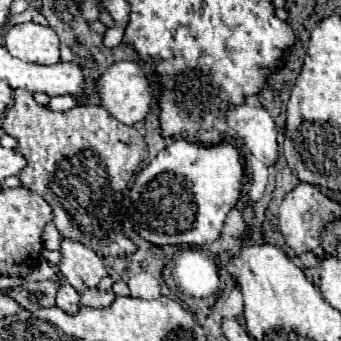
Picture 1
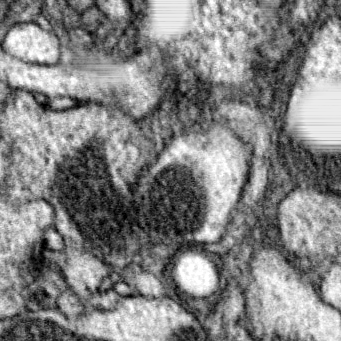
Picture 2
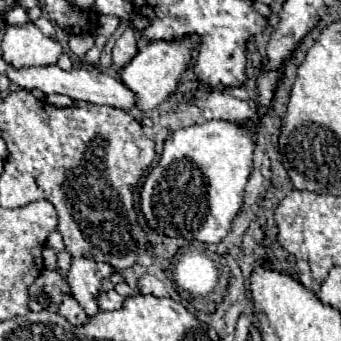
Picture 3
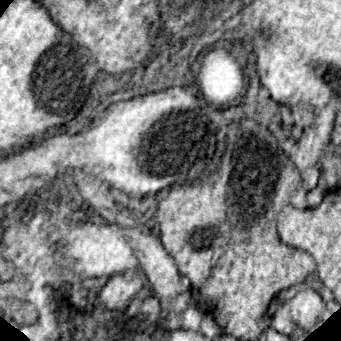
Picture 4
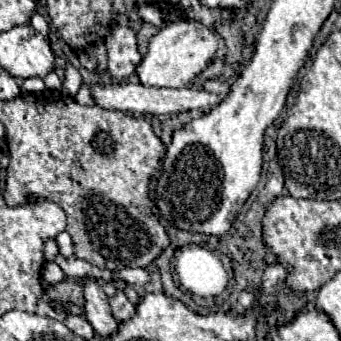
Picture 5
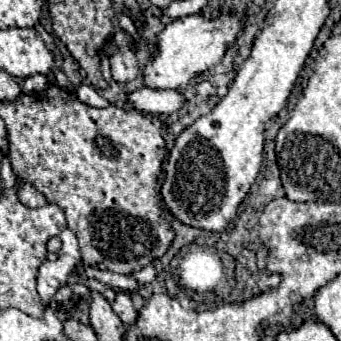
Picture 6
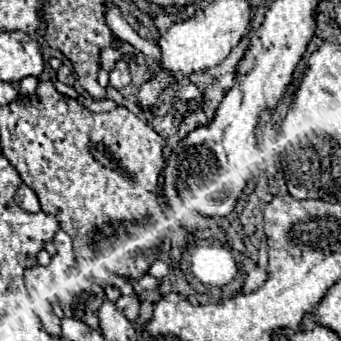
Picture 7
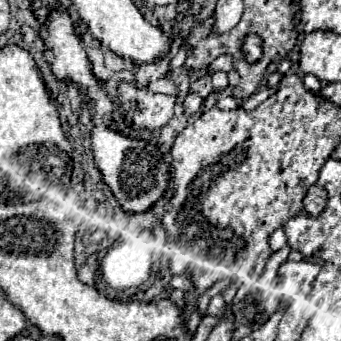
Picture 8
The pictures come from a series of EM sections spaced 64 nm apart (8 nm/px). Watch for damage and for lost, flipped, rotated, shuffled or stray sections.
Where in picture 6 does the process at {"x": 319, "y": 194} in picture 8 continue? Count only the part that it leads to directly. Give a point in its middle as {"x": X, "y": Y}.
{"x": 29, "y": 196}

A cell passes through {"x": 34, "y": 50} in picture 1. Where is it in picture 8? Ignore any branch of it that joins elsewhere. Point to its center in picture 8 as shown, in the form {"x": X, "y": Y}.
{"x": 332, "y": 58}

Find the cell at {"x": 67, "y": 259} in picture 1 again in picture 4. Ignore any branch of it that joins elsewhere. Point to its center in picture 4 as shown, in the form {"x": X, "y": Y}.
{"x": 305, "y": 153}

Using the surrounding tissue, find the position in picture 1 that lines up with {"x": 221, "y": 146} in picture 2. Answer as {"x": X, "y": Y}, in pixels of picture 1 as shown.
{"x": 221, "y": 146}

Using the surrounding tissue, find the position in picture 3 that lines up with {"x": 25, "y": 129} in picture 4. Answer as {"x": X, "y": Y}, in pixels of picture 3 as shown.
{"x": 303, "y": 98}

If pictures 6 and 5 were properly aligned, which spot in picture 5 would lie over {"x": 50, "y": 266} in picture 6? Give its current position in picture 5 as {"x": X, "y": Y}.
{"x": 50, "y": 266}

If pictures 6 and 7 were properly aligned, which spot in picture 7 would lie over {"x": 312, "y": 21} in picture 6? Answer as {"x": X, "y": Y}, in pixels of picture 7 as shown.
{"x": 306, "y": 25}

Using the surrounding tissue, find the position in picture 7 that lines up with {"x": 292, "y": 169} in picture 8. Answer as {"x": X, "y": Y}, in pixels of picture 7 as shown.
{"x": 47, "y": 170}

